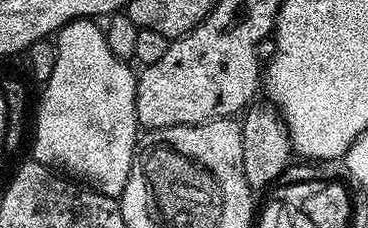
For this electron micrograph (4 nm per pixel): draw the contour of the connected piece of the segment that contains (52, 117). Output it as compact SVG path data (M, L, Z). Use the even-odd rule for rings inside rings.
M96 20L67 23L55 34L55 44L55 71L51 71L51 79L44 82L41 102L35 105L35 128L31 133L32 160L62 174L72 175L108 197L120 198L123 187L127 187L127 175L131 171L139 140L135 111L138 74L126 58L117 57L115 51L111 51L105 30Z

